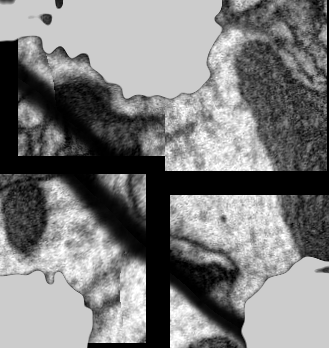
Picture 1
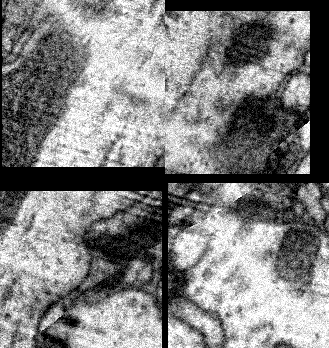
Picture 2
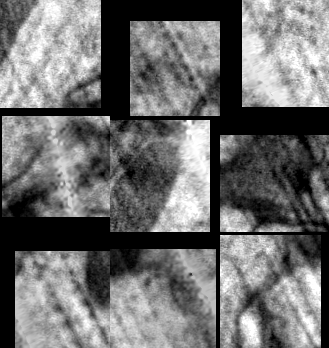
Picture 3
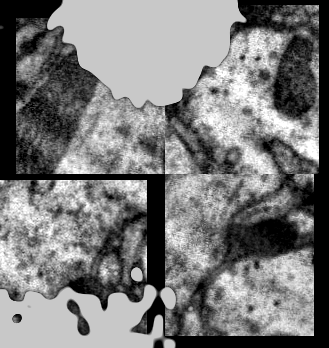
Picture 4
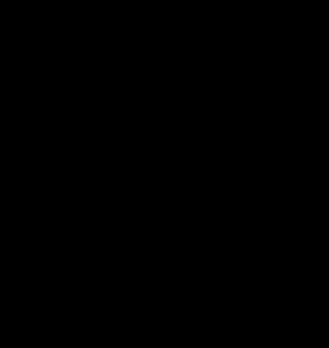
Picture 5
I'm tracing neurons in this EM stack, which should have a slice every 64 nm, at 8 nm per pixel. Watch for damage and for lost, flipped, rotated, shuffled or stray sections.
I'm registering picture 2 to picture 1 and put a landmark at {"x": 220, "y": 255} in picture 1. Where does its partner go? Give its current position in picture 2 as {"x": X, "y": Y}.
{"x": 99, "y": 223}

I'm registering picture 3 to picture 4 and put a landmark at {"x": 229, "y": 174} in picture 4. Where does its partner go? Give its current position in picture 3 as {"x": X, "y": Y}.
{"x": 66, "y": 52}

